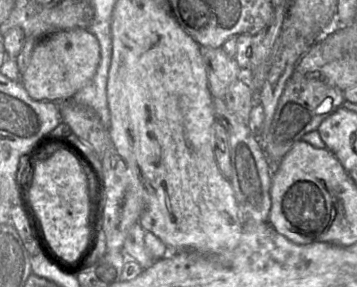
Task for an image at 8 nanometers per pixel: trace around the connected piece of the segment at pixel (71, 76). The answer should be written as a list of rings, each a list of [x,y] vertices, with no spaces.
[[[88,29],[60,31],[38,41],[21,83],[34,100],[56,103],[70,100],[93,79],[99,63],[100,44]]]

